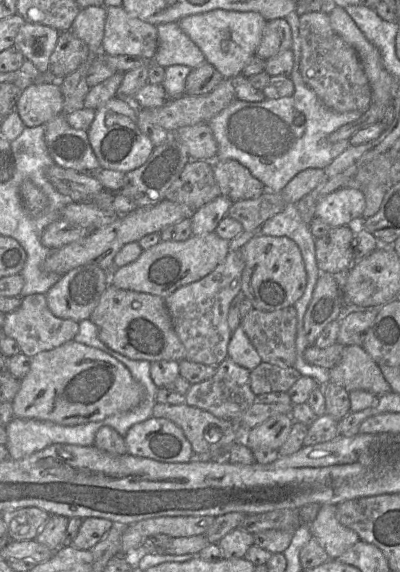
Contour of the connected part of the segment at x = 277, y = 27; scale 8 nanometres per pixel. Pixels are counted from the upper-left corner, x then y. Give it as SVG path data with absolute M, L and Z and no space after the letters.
M285 18L268 20L263 32L256 55L269 59L279 53L291 49L292 33Z

